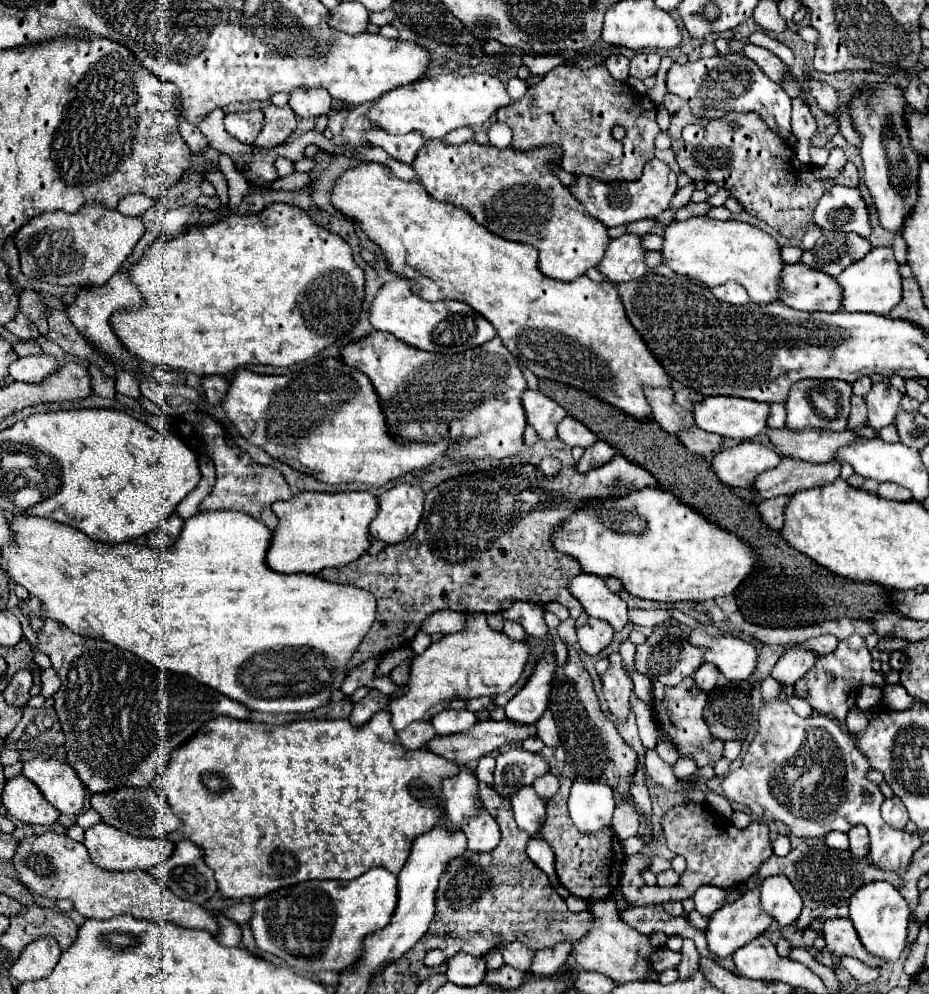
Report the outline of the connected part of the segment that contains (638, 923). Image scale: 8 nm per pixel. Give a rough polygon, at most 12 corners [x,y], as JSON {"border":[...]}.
{"border":[[634,906],[618,916],[642,934],[692,938],[704,956],[704,932],[662,906]]}

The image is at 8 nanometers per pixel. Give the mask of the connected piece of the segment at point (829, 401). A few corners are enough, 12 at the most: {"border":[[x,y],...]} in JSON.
{"border":[[796,382],[786,400],[792,430],[846,430],[852,384]]}

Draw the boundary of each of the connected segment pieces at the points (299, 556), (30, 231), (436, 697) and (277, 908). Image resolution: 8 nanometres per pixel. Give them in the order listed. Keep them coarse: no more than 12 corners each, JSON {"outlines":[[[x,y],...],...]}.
{"outlines":[[[302,492],[272,506],[266,562],[318,574],[370,548],[378,498]],[[104,206],[40,214],[14,238],[26,276],[104,286],[142,234]],[[468,614],[410,664],[396,732],[454,698],[498,696],[532,648]],[[398,878],[310,880],[254,900],[260,950],[342,972],[390,924]]]}

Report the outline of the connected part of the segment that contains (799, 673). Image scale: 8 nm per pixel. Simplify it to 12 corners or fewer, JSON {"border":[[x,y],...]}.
{"border":[[788,650],[772,668],[772,678],[794,684],[816,662],[812,652]]}

